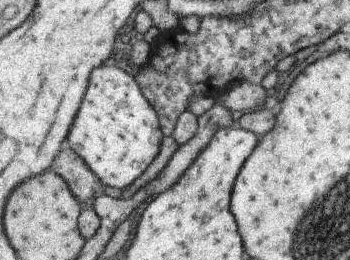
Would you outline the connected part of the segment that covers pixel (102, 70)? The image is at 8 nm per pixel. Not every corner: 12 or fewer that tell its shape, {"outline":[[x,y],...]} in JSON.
{"outline":[[93,71],[66,141],[106,186],[151,167],[163,136],[135,76]]}

